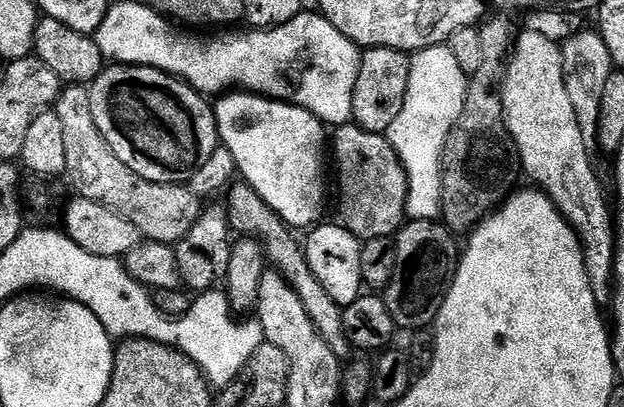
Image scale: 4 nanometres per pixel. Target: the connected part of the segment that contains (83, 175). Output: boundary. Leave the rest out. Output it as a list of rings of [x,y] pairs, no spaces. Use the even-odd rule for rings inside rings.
[[[63,85],[52,109],[64,134],[65,177],[78,189],[75,190],[77,197],[96,200],[124,216],[124,220],[132,220],[143,239],[177,244],[186,237],[192,224],[196,224],[204,213],[203,199],[197,198],[189,185],[153,182],[136,176],[136,172],[108,148],[104,136],[100,136],[100,128],[96,128],[96,120],[92,120],[90,91],[85,85]]]

